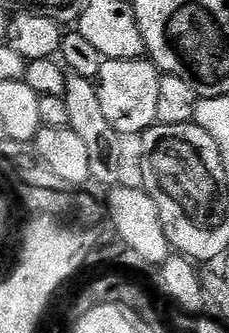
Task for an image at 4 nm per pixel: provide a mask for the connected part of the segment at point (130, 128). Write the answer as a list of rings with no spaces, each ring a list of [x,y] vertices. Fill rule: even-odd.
[[[149,57],[141,58],[108,58],[105,59],[98,73],[96,85],[100,104],[104,108],[104,120],[112,124],[119,136],[134,134],[140,136],[148,127],[158,121],[156,107],[158,104],[158,89],[162,74]]]

